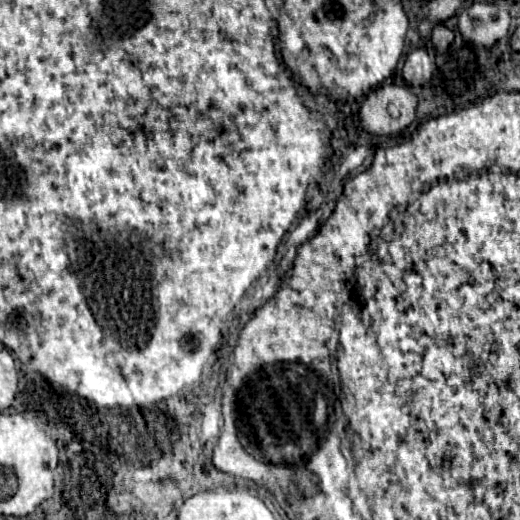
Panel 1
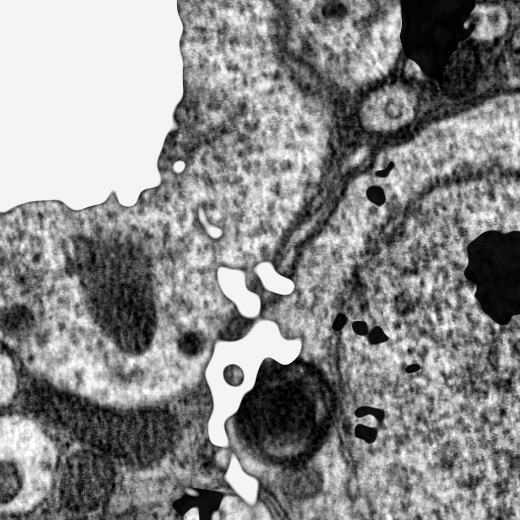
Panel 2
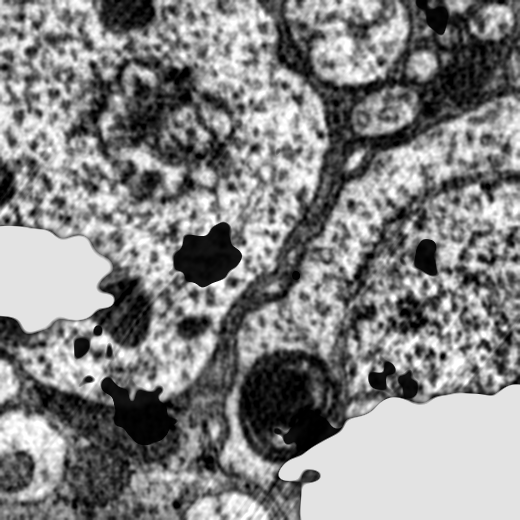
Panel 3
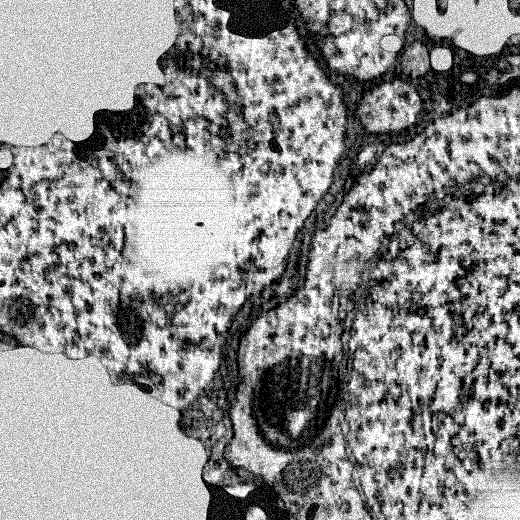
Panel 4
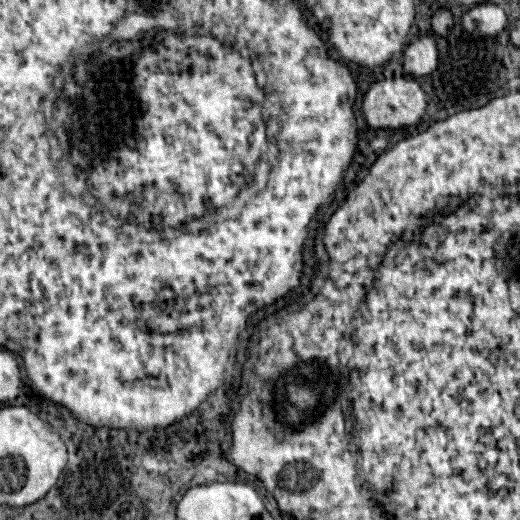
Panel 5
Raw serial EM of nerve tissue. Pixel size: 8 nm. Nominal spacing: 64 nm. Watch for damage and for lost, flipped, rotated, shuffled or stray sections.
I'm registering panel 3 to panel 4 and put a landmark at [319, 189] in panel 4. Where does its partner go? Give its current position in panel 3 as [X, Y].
[313, 192]

